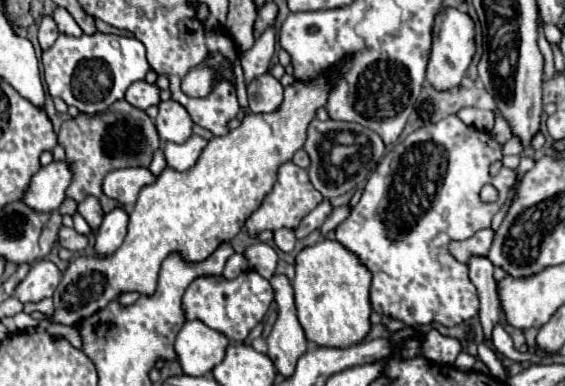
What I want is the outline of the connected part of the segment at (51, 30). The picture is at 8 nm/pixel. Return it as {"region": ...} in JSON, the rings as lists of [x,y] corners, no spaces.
{"region":[[[43,16],[41,18],[41,24],[39,24],[39,44],[41,48],[49,48],[59,36],[59,30],[57,30],[57,22],[53,20],[53,16]]]}

